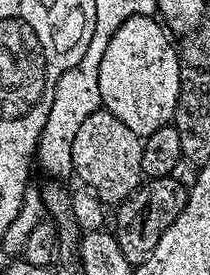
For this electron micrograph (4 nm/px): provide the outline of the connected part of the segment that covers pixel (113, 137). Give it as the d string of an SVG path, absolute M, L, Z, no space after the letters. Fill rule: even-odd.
M100 109L95 111L77 129L77 137L73 141L73 165L75 166L75 175L80 179L82 186L90 190L91 194L105 205L118 205L125 200L130 199L134 191L139 190L144 182L145 176L141 169L141 149L143 148L143 139L137 133L119 121L113 113Z

